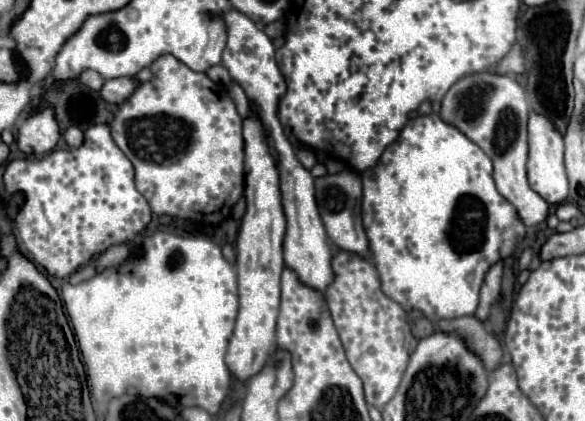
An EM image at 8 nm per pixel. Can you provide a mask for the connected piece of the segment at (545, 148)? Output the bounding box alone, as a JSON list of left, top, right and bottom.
[527,113,567,203]

